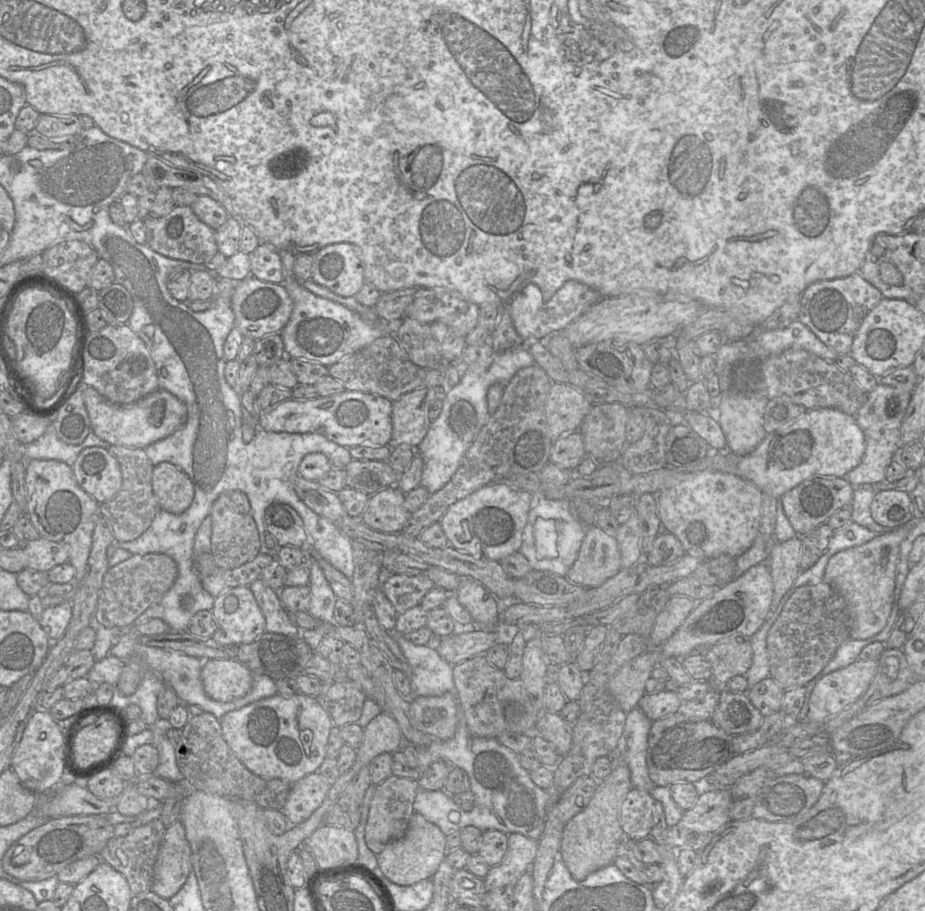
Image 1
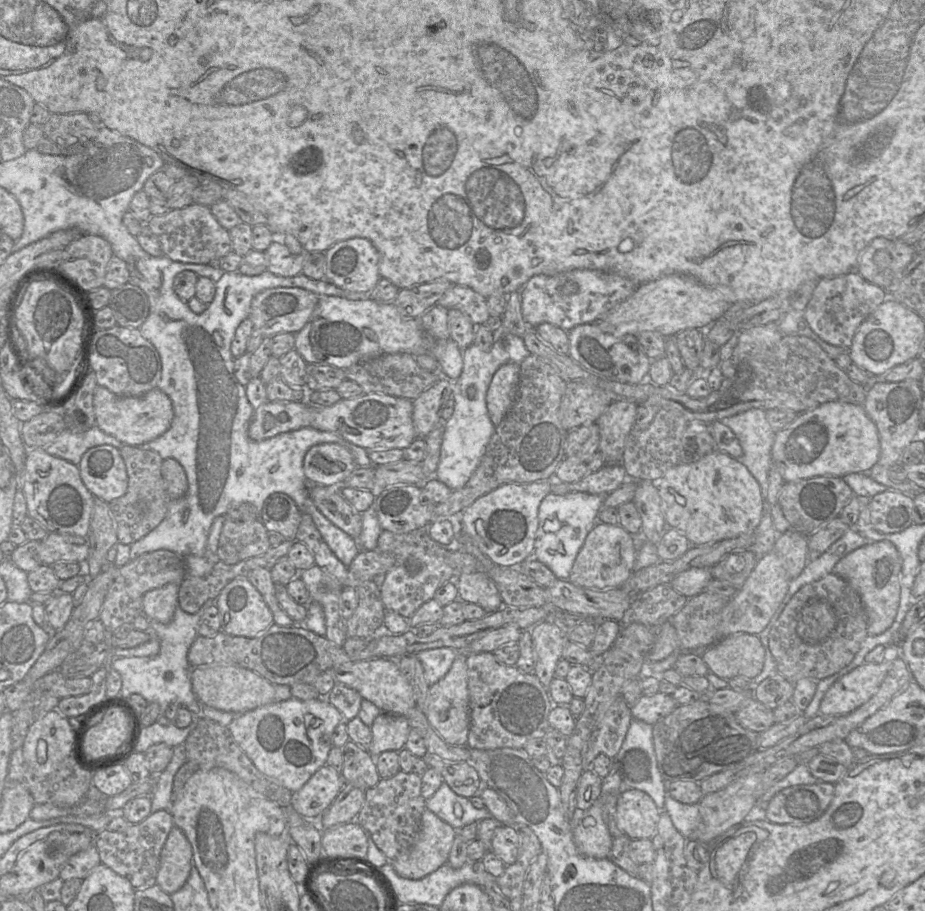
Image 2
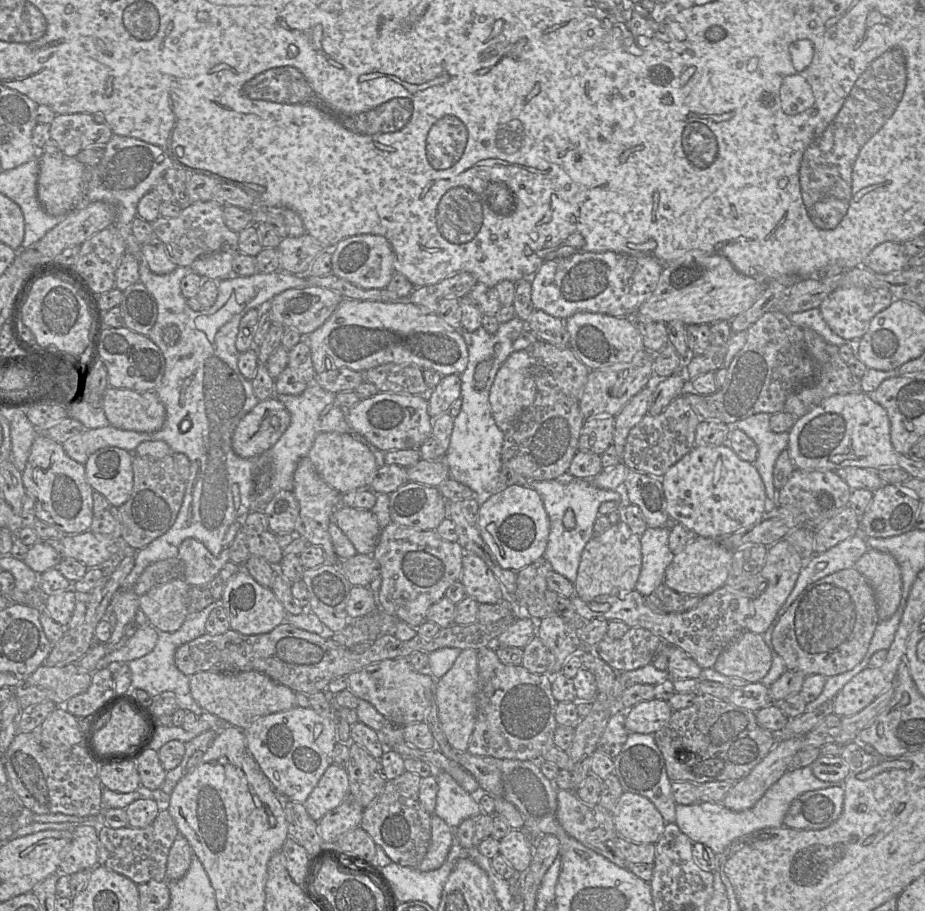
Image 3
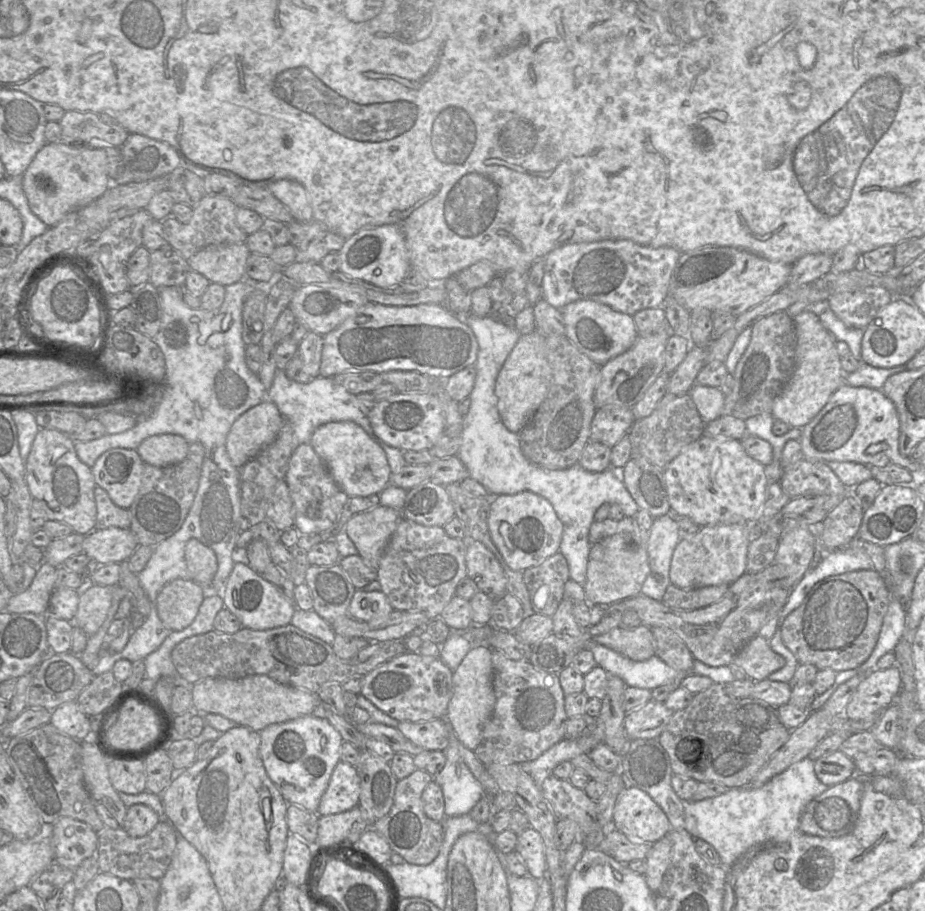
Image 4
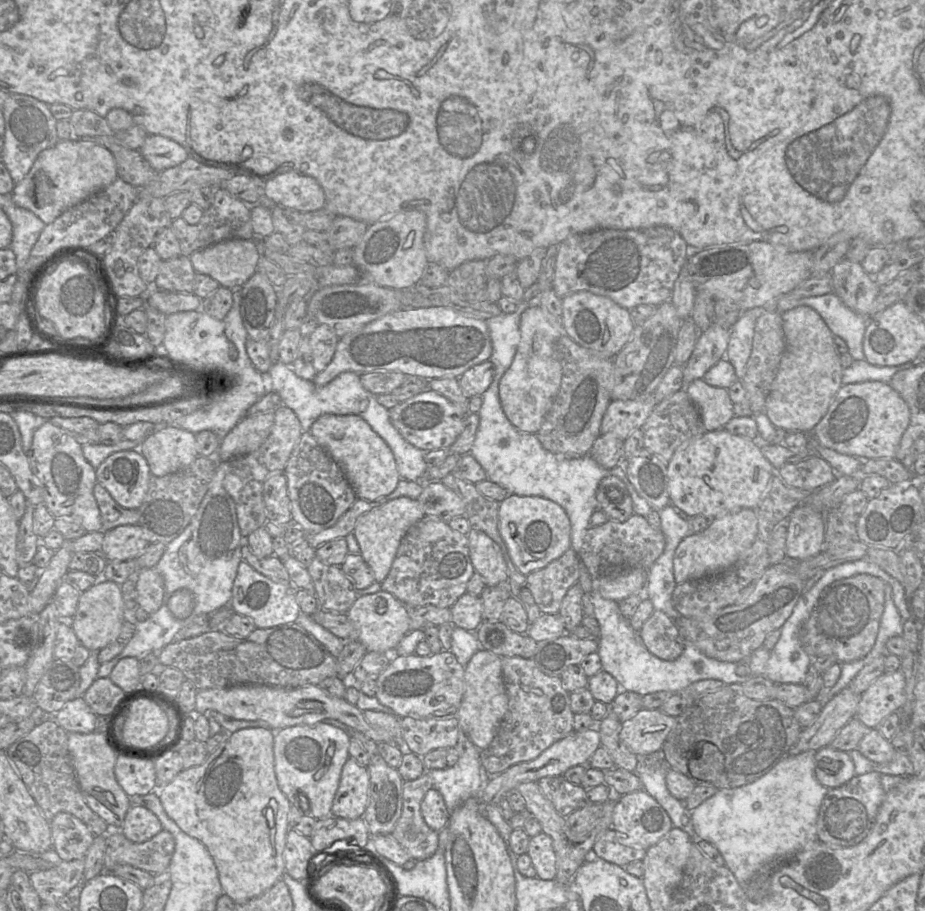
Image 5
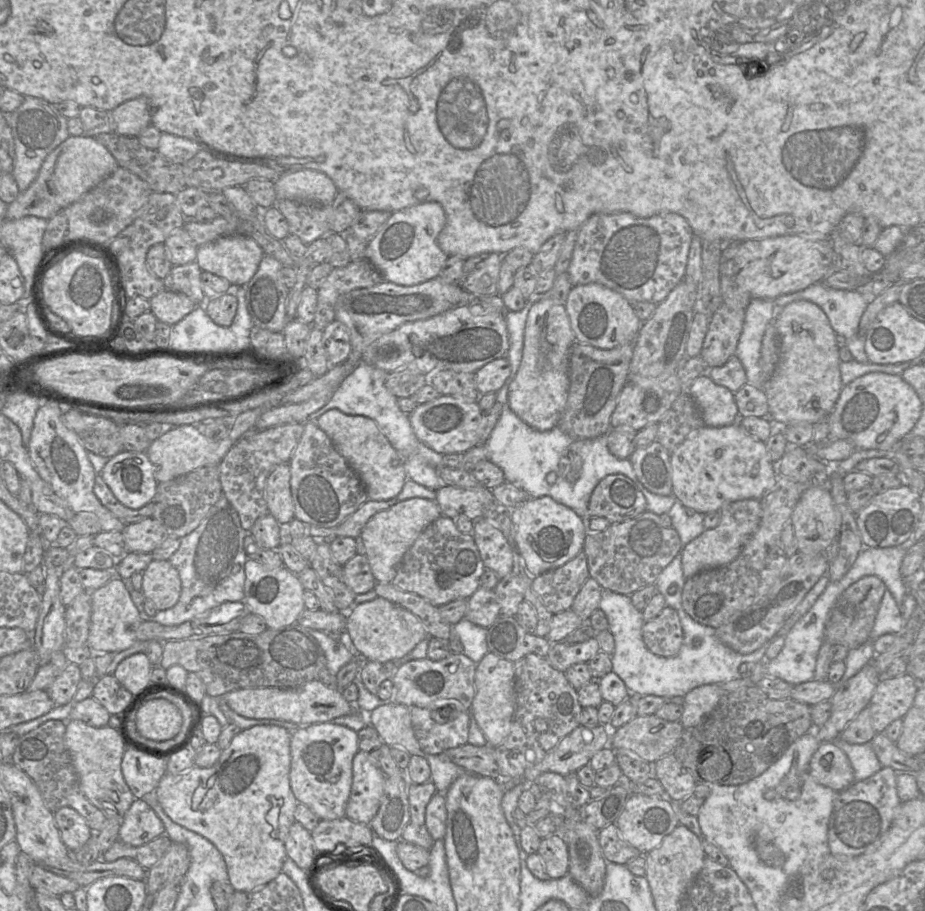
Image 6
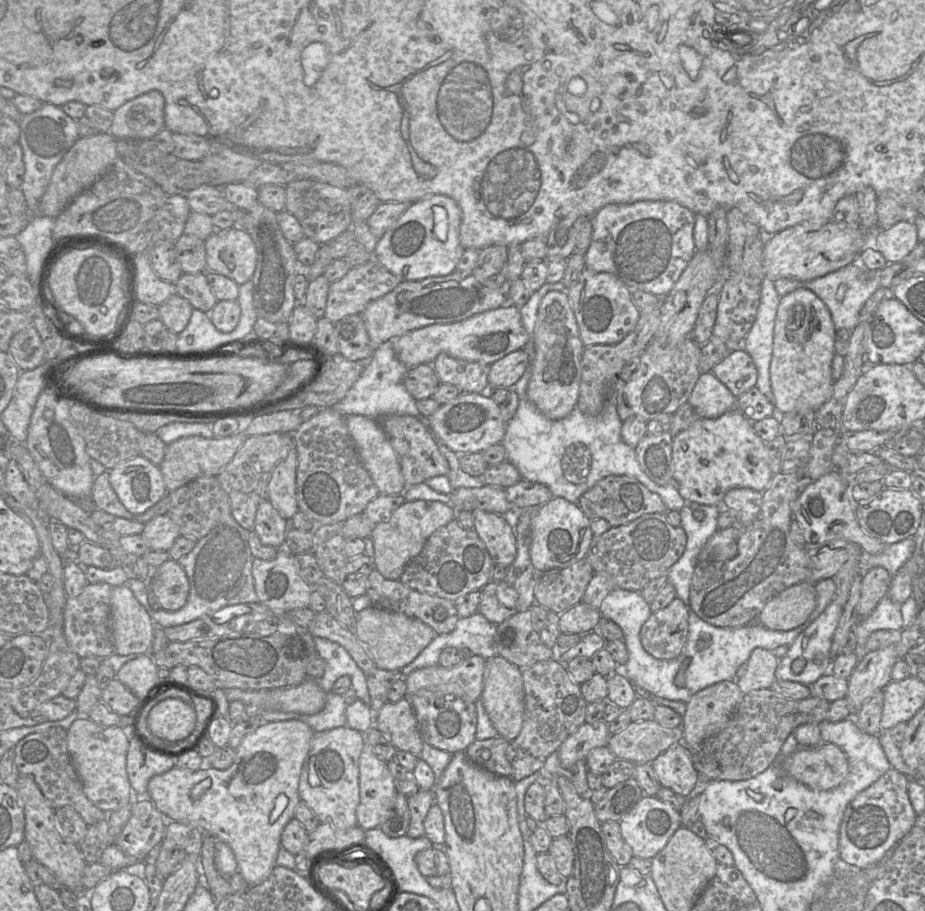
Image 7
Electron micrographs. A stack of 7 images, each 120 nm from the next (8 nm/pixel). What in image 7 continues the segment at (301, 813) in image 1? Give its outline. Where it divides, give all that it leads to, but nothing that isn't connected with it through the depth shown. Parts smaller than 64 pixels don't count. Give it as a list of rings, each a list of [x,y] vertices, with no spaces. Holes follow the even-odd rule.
[[[364,744],[359,758],[360,802],[356,810],[357,825],[363,830],[380,827],[391,815],[398,793],[387,762],[374,754],[369,744]]]

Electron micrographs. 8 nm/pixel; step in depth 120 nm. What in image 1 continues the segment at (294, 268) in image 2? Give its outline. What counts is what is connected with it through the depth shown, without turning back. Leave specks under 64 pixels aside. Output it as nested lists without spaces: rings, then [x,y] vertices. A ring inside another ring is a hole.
[[[260,244],[249,255],[251,275],[258,280],[280,284],[283,280],[279,251],[270,244]]]

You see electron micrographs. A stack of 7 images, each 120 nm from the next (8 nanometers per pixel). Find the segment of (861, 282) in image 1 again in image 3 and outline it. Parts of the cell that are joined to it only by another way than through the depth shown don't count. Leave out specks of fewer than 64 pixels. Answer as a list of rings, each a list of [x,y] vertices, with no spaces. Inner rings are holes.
[[[837,289],[823,300],[819,310],[835,334],[846,340],[860,340],[871,319],[893,300],[887,289]]]

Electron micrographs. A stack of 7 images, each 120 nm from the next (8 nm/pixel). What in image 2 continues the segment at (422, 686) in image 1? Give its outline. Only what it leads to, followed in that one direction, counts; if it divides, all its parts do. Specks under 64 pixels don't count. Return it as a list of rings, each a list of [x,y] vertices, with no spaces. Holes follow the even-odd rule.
[[[449,647],[428,649],[416,653],[429,686],[435,684],[446,675],[458,653],[459,651]]]

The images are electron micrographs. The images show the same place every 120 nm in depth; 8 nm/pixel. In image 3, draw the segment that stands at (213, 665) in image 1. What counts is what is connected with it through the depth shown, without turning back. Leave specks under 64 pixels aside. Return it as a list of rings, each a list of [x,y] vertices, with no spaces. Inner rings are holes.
[[[257,671],[239,673],[198,672],[190,678],[190,693],[200,707],[240,728],[248,728],[259,717],[292,709],[296,706],[295,692]]]

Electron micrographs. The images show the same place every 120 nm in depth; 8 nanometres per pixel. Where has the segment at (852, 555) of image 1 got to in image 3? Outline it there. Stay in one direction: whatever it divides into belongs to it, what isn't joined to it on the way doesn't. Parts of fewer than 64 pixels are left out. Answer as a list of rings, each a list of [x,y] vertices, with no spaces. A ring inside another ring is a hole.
[[[869,549],[859,558],[853,568],[866,578],[873,589],[879,620],[889,619],[897,611],[902,597],[901,570],[896,559],[888,553]]]

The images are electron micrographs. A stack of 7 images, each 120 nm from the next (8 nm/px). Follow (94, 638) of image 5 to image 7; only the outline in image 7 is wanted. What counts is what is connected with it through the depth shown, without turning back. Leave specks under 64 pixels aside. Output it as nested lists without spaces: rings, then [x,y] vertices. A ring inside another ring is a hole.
[[[125,584],[113,587],[110,609],[115,653],[122,656],[150,653],[154,622]]]

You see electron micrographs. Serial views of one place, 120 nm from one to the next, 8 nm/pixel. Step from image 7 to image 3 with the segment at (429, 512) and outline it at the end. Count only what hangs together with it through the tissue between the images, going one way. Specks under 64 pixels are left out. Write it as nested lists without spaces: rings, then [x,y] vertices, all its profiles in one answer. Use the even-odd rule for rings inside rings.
[[[340,504],[333,512],[332,521],[351,541],[357,553],[373,556],[382,528],[371,510]]]

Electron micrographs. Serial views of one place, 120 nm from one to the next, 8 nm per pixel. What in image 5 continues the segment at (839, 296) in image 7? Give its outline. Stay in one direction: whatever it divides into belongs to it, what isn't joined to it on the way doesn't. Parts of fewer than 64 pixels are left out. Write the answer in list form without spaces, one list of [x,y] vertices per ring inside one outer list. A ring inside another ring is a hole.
[[[834,293],[799,299],[781,296],[771,308],[766,309],[776,309],[784,313],[799,306],[809,306],[816,310],[833,335],[841,337],[846,342],[848,352],[854,360],[865,359],[863,339],[868,318],[849,309]]]

